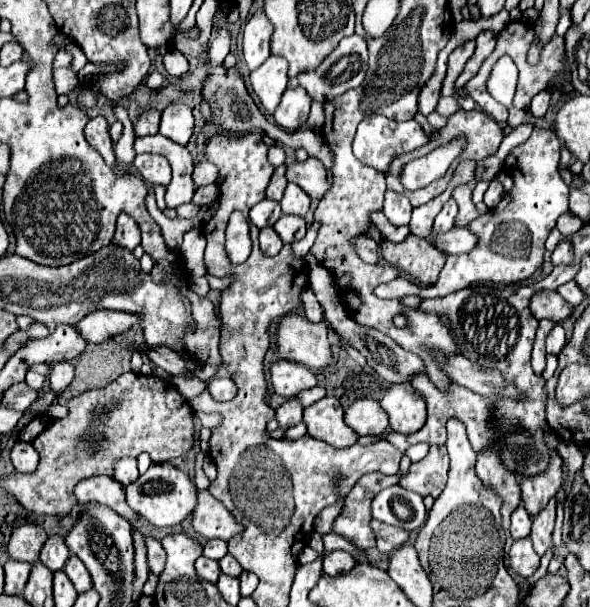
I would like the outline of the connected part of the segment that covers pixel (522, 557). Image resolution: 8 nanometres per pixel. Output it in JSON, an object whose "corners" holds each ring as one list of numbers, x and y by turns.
{"corners":[[528,537,512,543,512,549,510,549,510,567,512,567,512,571,516,575,528,579,528,577,532,577,536,573,538,565,540,565,540,557,536,555,534,545,532,545,532,541]]}

